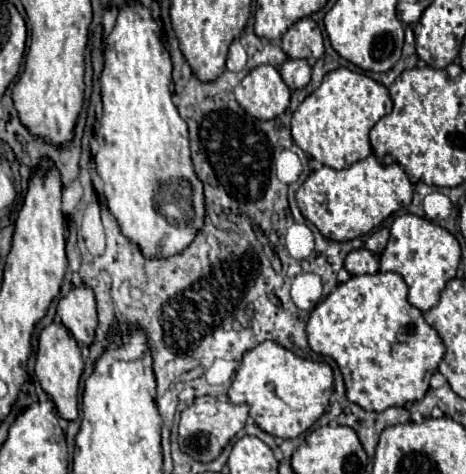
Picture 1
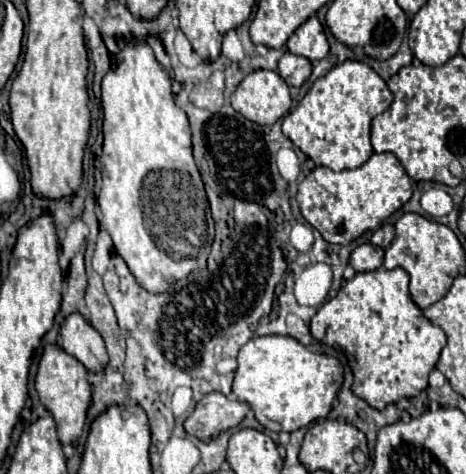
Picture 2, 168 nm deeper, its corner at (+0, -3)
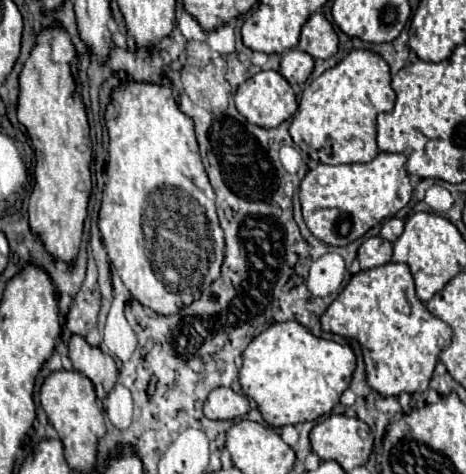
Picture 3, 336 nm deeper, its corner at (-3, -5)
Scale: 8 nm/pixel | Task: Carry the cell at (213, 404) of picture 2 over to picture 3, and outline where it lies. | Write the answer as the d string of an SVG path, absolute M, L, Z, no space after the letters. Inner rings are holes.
M215 388L205 402L205 416L211 420L233 420L249 412L249 400L243 394L233 392L231 388Z

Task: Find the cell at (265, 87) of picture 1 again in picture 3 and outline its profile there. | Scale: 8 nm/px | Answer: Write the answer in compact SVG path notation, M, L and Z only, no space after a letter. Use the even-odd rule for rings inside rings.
M261 70L239 86L235 94L235 106L251 124L261 126L261 128L275 128L297 112L297 98L289 82L279 72Z

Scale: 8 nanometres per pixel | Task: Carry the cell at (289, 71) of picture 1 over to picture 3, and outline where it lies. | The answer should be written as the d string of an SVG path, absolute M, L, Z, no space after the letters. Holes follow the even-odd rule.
M287 50L281 56L281 70L279 70L289 84L303 84L309 74L313 72L313 58L301 50Z

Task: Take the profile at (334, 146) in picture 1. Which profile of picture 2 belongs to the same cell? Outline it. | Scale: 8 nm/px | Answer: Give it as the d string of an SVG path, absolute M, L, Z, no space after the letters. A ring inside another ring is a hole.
M346 60L314 82L296 110L284 118L282 132L312 158L316 166L326 166L336 172L358 168L374 152L370 146L370 122L388 110L392 100L394 96L386 82L370 66Z

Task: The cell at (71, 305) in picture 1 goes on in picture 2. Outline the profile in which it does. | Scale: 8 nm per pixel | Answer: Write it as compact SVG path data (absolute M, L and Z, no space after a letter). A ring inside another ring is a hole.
M72 312L60 326L62 348L78 358L88 370L100 372L108 364L108 352L100 332L80 314Z

